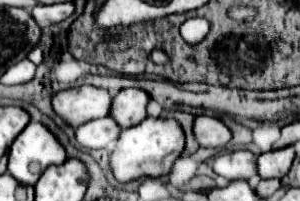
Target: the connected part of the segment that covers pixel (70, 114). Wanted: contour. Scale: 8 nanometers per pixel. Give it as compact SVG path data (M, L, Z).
M83 85L67 91L59 91L51 99L53 111L73 129L85 121L109 115L111 95L105 89Z

